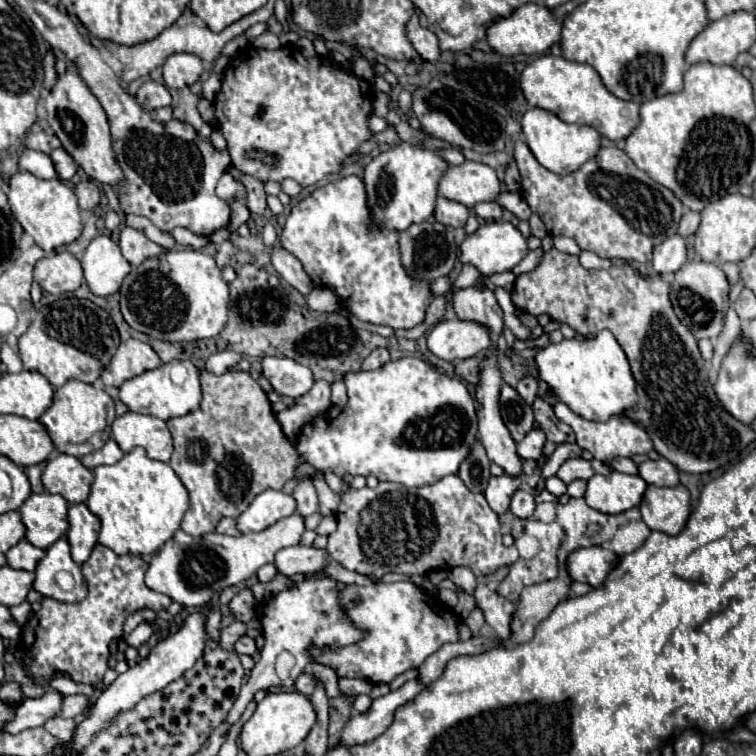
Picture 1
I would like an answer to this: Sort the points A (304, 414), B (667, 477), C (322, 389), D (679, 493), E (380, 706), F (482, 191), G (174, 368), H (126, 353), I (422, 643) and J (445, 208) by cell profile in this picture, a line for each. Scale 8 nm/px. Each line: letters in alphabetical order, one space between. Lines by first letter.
A C
B
D
E
F
G
H
I
J

